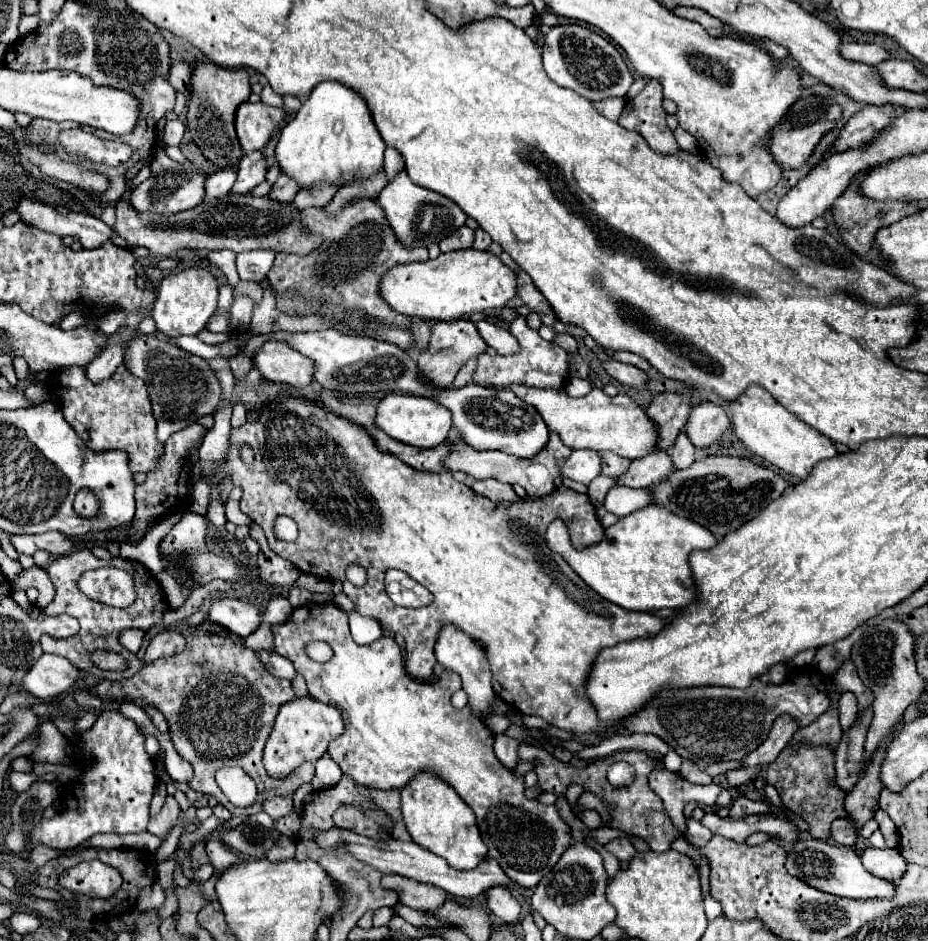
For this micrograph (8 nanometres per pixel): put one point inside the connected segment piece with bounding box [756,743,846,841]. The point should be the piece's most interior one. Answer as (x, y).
(804, 777)

